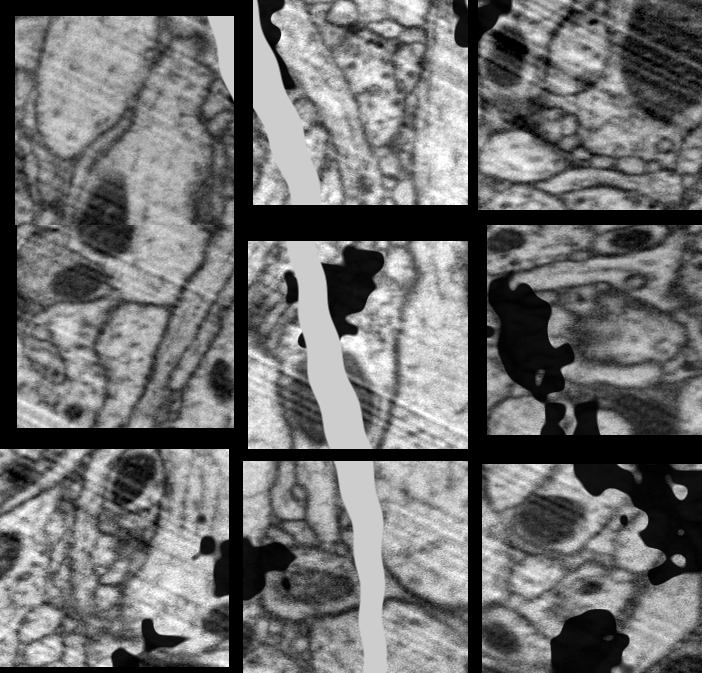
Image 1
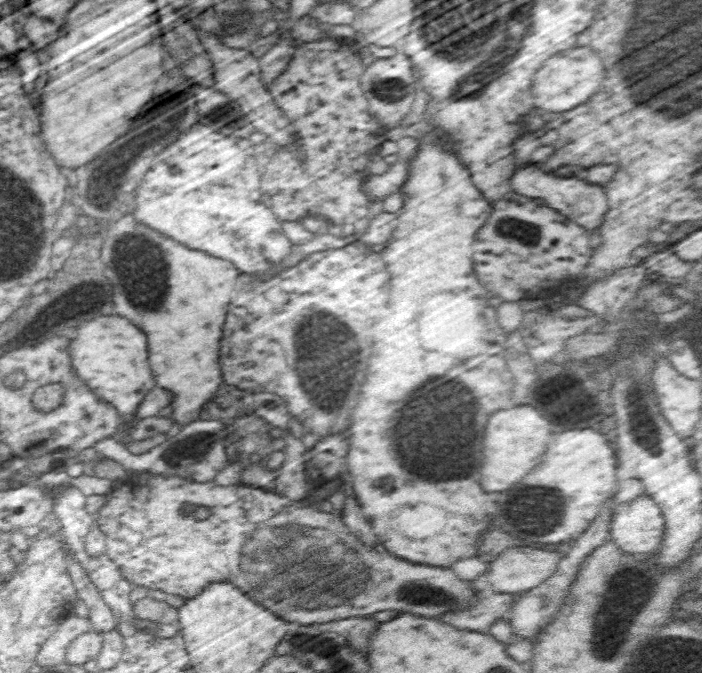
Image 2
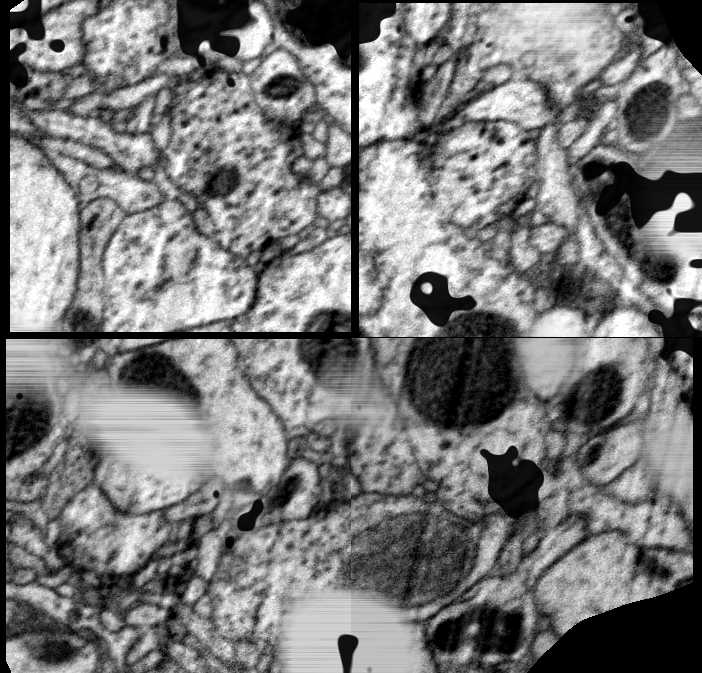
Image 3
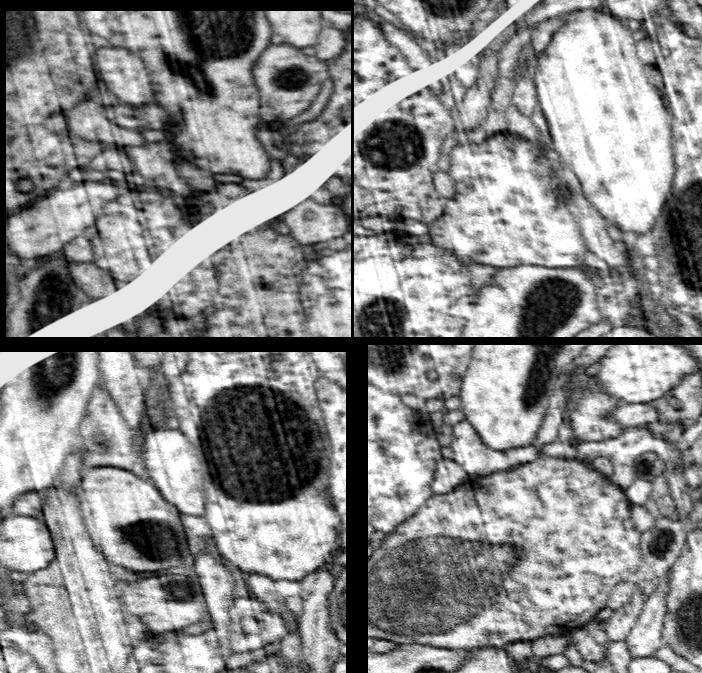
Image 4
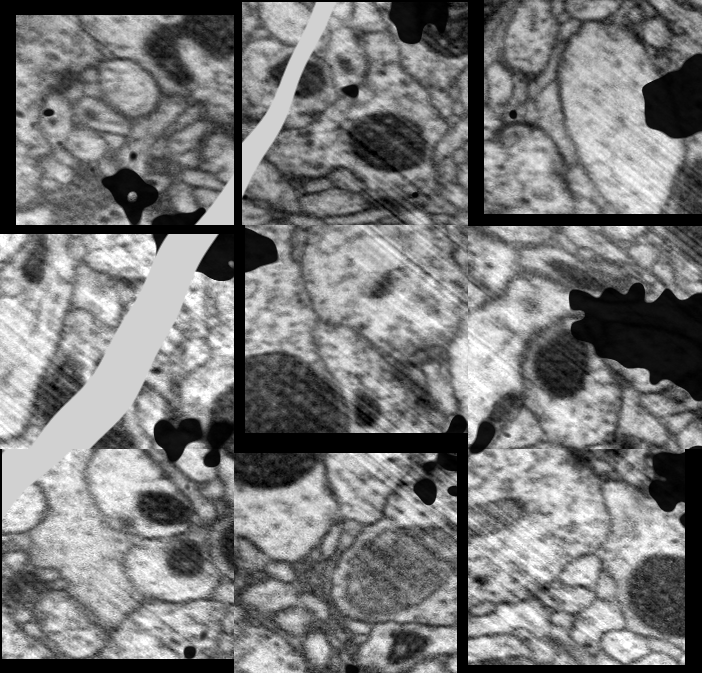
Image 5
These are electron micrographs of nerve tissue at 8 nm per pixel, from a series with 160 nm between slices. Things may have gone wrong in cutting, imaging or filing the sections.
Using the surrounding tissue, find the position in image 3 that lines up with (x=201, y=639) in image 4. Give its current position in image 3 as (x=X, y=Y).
(x=608, y=500)

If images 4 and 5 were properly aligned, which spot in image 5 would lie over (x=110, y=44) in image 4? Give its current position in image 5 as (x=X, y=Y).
(x=119, y=56)

